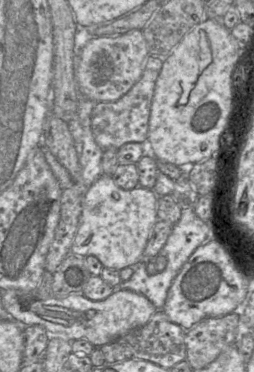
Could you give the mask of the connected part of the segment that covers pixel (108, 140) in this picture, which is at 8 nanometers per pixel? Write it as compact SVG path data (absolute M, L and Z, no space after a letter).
M155 55L147 57L142 75L133 87L116 101L98 102L91 112L91 129L96 143L102 149L117 148L129 142L147 143L149 117L154 87L161 71L163 59Z

